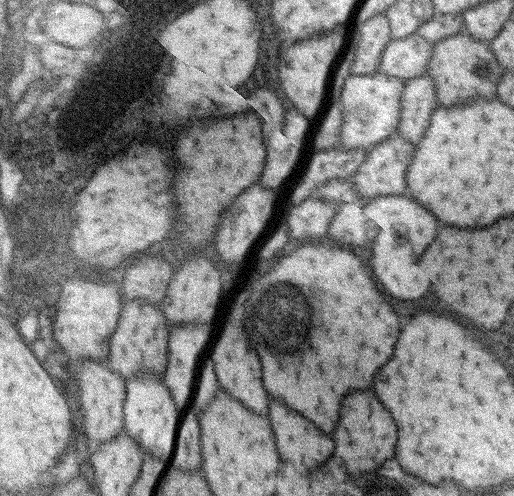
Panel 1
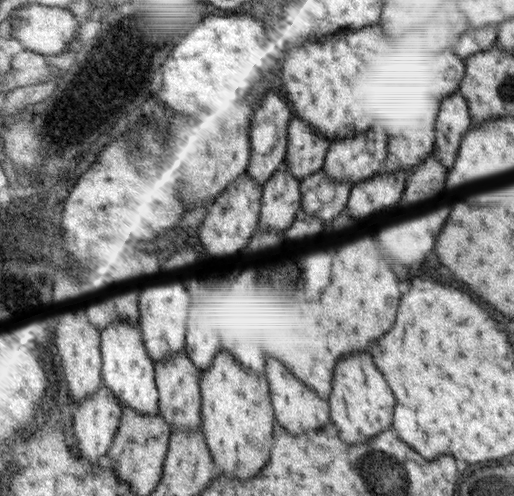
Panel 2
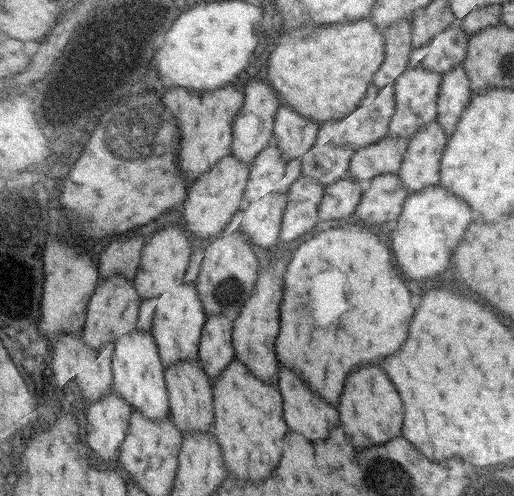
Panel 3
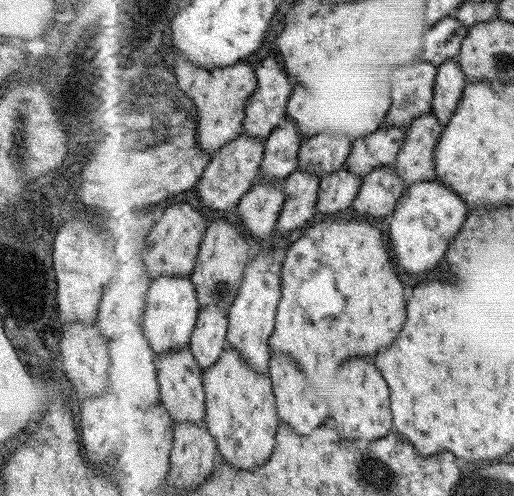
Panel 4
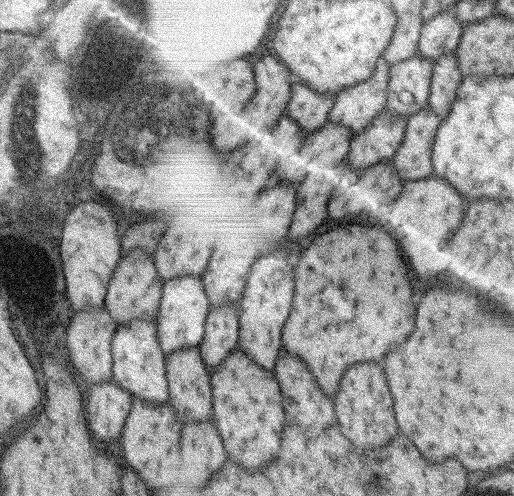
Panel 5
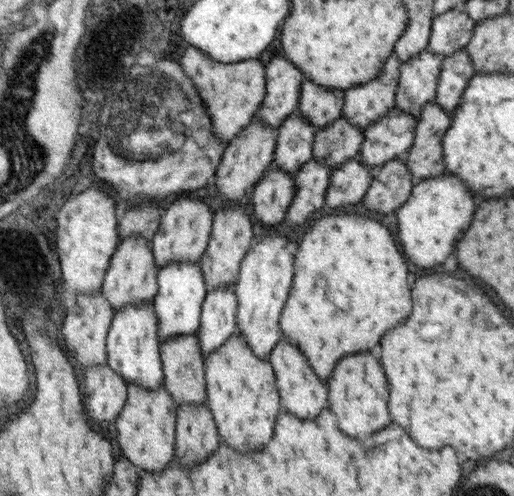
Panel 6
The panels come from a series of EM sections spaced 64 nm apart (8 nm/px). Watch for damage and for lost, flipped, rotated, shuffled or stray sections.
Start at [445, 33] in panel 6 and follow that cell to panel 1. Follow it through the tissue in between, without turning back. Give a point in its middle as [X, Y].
[407, 57]

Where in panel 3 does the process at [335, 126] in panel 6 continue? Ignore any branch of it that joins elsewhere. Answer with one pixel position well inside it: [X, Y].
[325, 165]

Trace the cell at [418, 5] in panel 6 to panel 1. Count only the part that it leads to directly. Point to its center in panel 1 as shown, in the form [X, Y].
[375, 35]

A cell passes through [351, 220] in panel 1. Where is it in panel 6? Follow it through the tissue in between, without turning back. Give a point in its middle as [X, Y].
[392, 185]

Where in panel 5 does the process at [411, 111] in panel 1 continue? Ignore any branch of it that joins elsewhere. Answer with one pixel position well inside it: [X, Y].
[448, 77]

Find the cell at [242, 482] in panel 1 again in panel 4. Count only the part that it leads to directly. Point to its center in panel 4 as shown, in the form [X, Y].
[241, 403]

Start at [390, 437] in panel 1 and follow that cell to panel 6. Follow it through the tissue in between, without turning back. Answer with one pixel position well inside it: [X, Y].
[359, 394]

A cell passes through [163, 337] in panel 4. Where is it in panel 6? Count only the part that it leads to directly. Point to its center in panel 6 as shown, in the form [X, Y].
[184, 289]

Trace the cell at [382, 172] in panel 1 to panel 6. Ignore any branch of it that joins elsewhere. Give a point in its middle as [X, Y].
[424, 161]

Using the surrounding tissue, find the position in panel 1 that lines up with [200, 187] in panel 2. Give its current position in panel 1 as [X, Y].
[213, 184]

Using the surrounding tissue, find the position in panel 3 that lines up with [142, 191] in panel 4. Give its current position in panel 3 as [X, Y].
[137, 205]

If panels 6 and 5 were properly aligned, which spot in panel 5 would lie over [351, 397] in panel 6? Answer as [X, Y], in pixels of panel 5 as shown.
[357, 402]

